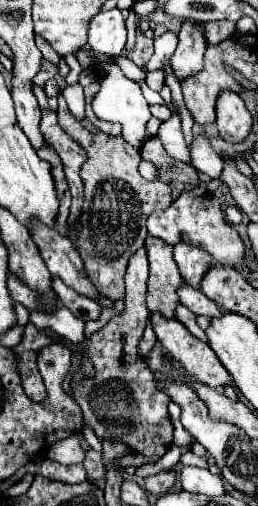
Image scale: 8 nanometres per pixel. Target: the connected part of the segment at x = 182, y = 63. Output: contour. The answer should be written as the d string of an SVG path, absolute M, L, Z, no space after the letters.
M185 21L179 33L177 51L171 57L173 75L179 81L185 81L193 77L197 71L201 71L205 49L207 49L207 43L205 43L205 37L201 35L201 29L193 21Z

